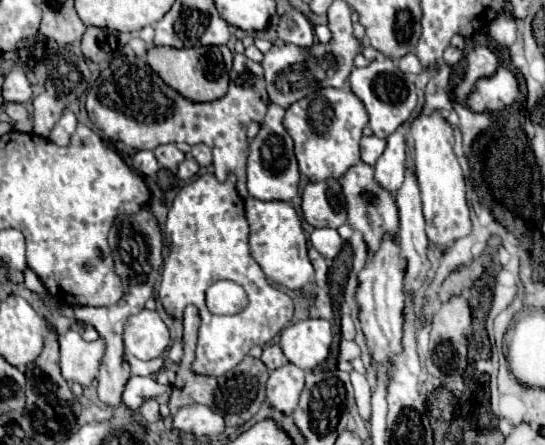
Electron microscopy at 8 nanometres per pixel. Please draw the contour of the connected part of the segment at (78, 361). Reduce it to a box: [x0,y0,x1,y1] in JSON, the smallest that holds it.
[59,330,105,386]

